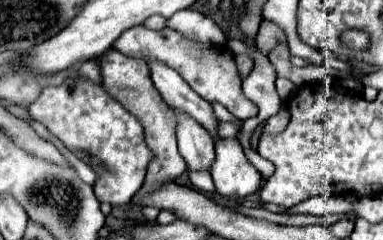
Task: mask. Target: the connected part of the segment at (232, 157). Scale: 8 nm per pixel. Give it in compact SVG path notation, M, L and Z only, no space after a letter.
M224 139L216 143L216 161L212 165L212 179L222 197L246 199L256 193L262 183L258 169L246 159L238 139Z

